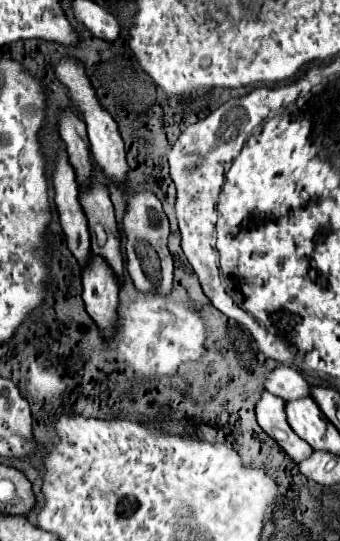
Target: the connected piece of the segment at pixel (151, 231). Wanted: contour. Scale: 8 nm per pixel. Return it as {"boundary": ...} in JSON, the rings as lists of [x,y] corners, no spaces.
{"boundary":[[[144,190],[140,194],[130,194],[128,198],[128,208],[126,208],[126,216],[124,216],[124,234],[126,234],[126,258],[128,258],[128,274],[130,278],[134,280],[134,286],[140,290],[140,292],[152,292],[152,284],[148,282],[146,274],[142,272],[142,258],[138,254],[138,246],[140,242],[148,244],[160,258],[160,264],[162,264],[162,282],[160,286],[156,288],[156,292],[160,294],[170,294],[172,292],[172,278],[174,278],[174,260],[172,260],[172,254],[168,252],[168,236],[170,236],[170,228],[168,228],[168,218],[162,210],[162,204],[160,200]]]}

